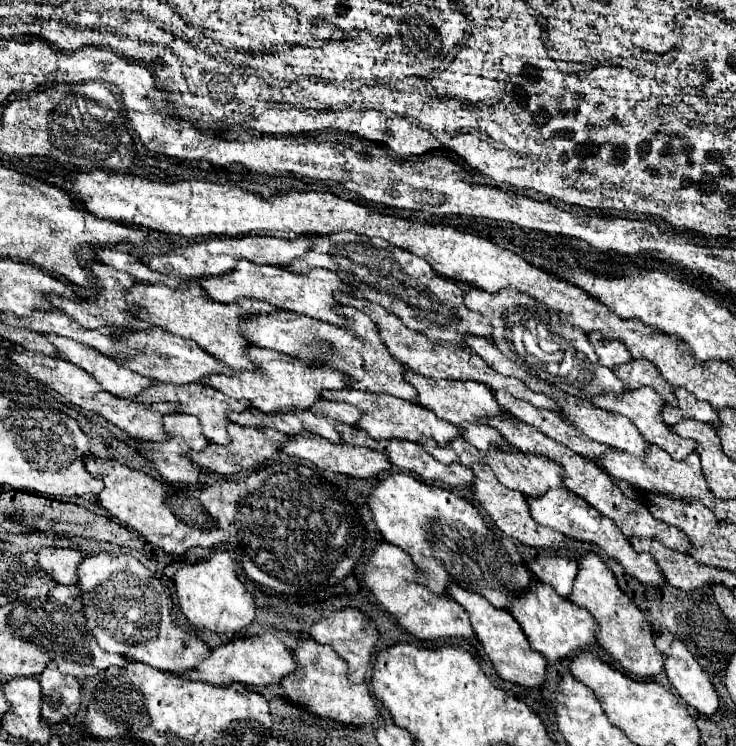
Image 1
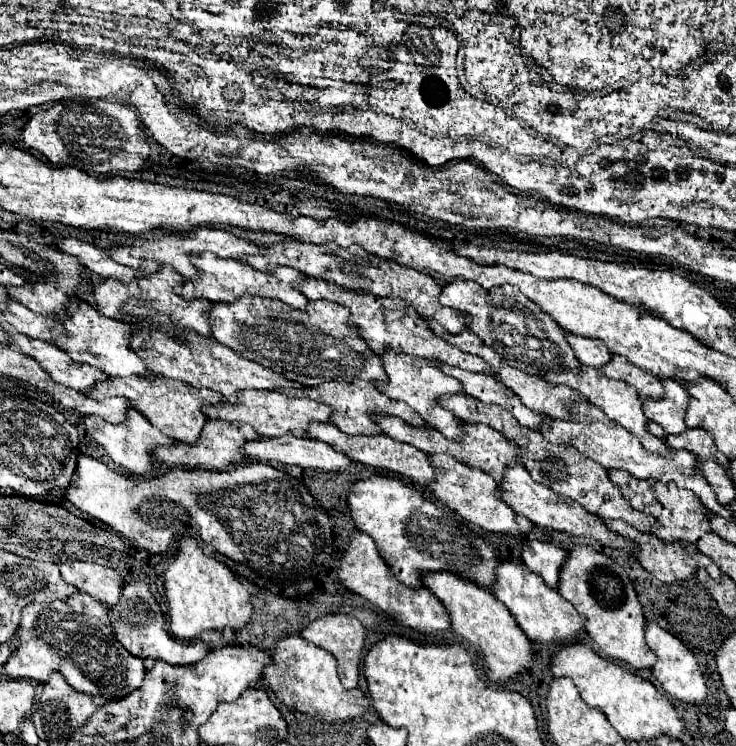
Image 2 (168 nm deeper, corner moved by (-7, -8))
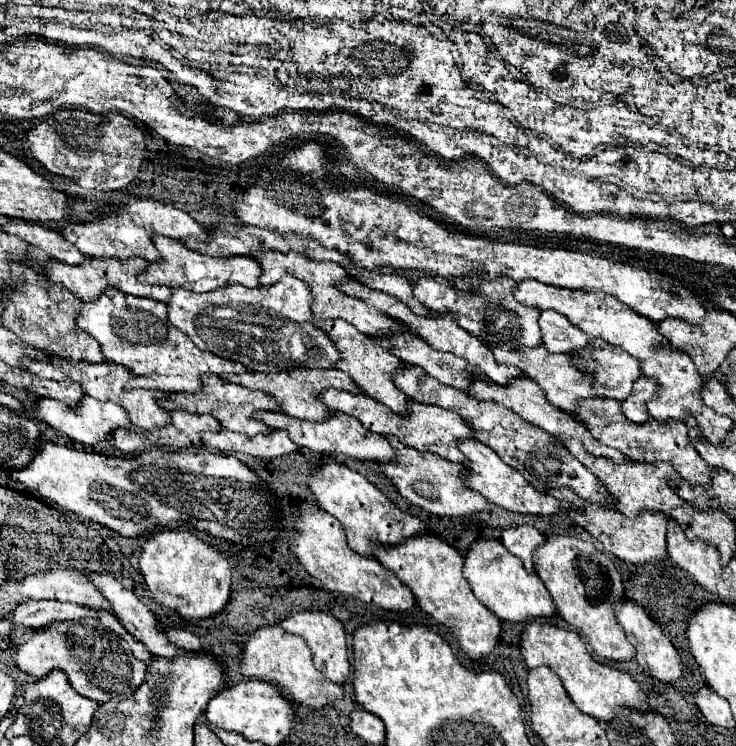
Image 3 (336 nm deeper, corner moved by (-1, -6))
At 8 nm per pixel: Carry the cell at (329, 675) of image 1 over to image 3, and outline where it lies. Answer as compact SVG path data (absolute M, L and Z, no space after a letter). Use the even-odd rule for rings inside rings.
M267 625L253 633L253 637L245 643L243 649L243 661L241 661L241 673L245 677L261 679L277 687L285 697L291 697L295 703L305 705L309 709L321 709L333 701L343 699L343 685L331 683L325 679L321 671L313 665L313 655L307 649L303 637L291 635L279 625Z

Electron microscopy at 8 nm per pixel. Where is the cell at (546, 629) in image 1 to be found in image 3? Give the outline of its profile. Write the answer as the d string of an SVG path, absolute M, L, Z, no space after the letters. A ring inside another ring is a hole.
M475 541L467 553L463 573L475 597L503 621L531 623L531 621L551 619L553 615L557 615L555 603L549 591L545 589L543 581L537 575L527 573L521 561L517 561L517 557L513 557L501 545L501 541Z

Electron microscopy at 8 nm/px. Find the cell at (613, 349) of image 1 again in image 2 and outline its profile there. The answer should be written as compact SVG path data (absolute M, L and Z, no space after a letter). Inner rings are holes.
M565 333L565 339L573 347L577 361L583 365L591 365L591 367L601 369L607 363L607 359L611 359L611 353L607 351L607 347L603 347L603 343L599 343L597 339L577 337L571 333Z

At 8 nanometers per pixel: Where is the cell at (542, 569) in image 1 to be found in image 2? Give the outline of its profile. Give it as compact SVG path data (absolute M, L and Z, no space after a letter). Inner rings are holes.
M525 541L521 549L523 563L537 575L543 577L543 581L549 587L557 587L559 581L559 567L565 561L565 551L559 549L553 543L547 541Z

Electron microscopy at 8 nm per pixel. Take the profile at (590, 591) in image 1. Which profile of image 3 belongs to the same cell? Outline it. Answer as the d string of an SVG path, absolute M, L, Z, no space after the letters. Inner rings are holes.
M565 535L547 537L547 543L541 545L533 557L535 571L551 593L559 615L585 637L593 653L609 661L631 661L635 649L629 645L613 613L613 605L625 597L625 585L613 559L593 543Z

